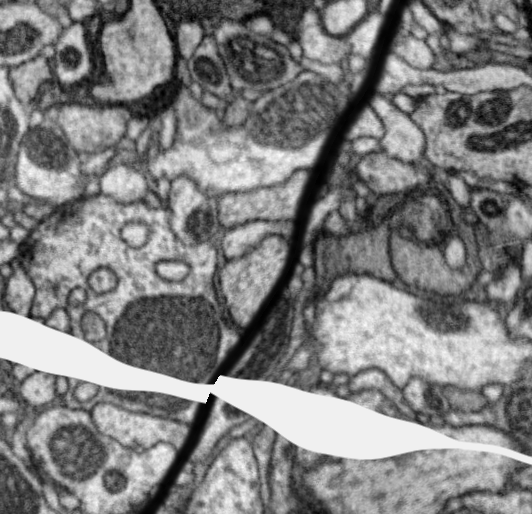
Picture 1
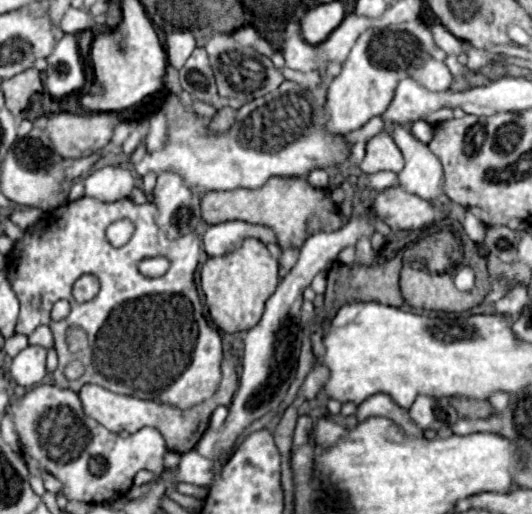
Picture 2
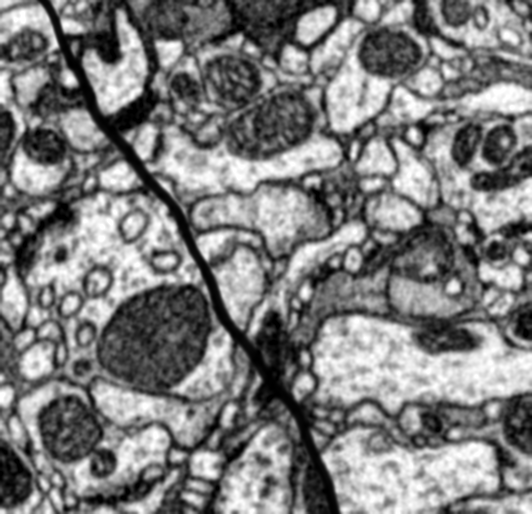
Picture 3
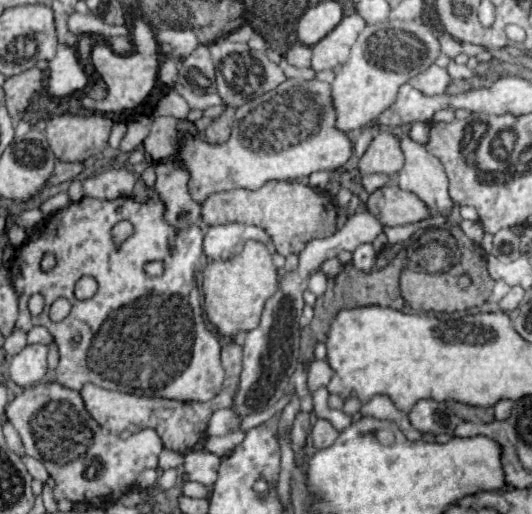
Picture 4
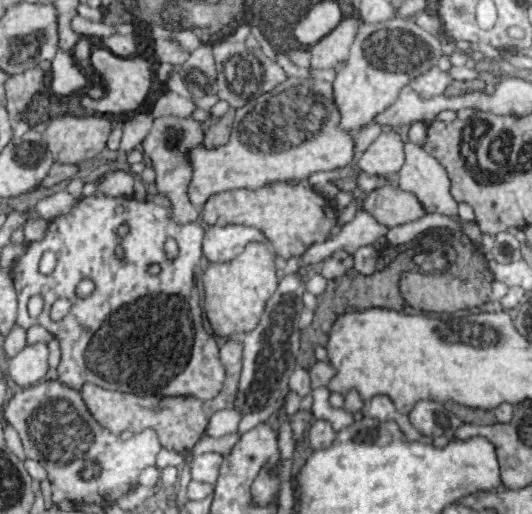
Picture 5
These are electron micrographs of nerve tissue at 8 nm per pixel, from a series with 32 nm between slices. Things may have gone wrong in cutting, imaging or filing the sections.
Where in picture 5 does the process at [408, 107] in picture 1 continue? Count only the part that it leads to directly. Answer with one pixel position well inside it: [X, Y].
[418, 132]

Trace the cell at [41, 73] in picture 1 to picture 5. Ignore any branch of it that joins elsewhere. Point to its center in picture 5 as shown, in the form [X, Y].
[20, 89]

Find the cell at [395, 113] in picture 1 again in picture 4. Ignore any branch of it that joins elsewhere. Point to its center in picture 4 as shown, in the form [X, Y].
[423, 175]

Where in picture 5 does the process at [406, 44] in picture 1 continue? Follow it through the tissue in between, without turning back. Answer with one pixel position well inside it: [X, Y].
[435, 82]

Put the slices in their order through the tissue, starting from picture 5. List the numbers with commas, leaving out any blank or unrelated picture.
5, 4, 3, 2, 1

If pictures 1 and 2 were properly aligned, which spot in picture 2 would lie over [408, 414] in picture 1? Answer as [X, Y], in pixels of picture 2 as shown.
[416, 433]

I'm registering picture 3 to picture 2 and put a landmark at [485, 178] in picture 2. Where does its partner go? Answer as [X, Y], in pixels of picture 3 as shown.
[478, 182]

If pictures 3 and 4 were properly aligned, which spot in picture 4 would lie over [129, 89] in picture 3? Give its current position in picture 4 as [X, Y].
[142, 82]

